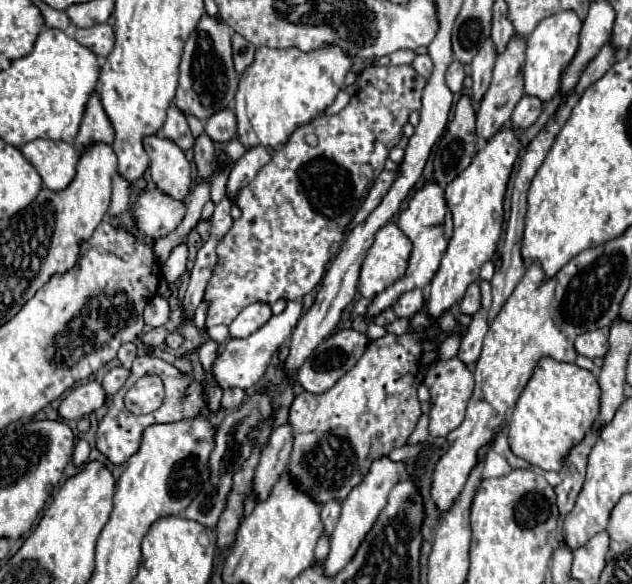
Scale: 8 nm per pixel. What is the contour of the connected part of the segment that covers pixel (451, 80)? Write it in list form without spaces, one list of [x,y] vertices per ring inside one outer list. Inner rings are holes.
[[[453,61],[447,69],[447,87],[453,93],[459,93],[463,89],[463,79],[465,79],[465,69],[459,61]]]

